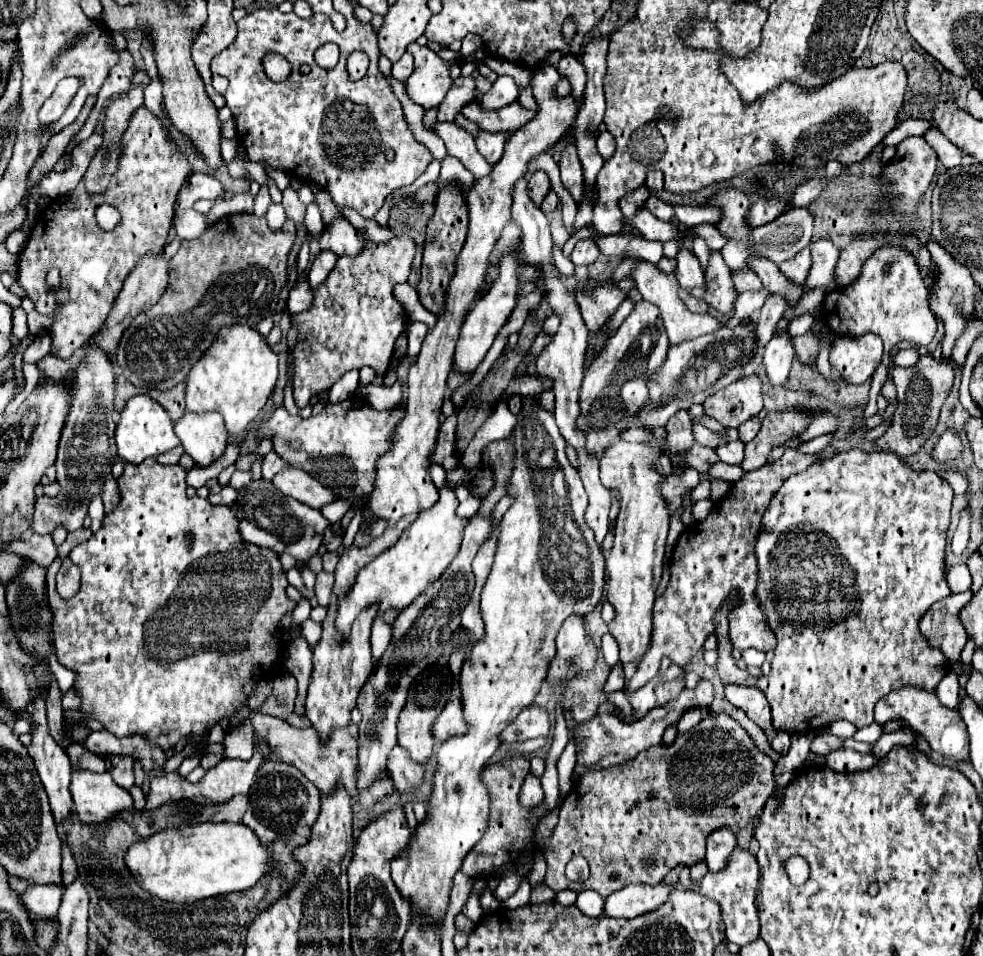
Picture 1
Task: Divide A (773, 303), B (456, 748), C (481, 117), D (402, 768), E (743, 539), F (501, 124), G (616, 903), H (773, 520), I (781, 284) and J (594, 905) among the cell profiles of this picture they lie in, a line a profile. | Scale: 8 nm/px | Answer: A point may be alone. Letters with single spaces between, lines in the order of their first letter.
A
B
C F
D
E
G
H
I
J

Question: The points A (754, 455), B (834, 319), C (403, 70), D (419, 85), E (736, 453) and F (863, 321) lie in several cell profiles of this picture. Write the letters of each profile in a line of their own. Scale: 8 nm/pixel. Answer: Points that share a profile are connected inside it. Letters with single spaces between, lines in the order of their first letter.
A
B F
C
D
E

